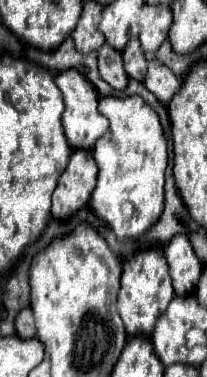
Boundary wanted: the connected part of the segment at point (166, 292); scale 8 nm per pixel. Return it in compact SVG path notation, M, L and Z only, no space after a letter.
M143 249L123 263L121 289L117 297L117 311L125 323L127 335L149 335L157 317L167 309L173 299L173 287L169 277L169 265L159 249Z

